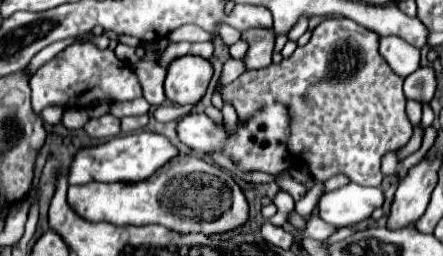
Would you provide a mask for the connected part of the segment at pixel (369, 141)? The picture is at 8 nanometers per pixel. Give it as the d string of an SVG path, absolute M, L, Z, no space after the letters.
M324 18L314 30L306 46L298 46L290 58L280 64L270 64L262 70L246 70L234 82L222 88L222 98L232 102L238 118L244 120L252 110L264 102L284 102L292 108L292 138L288 150L294 162L308 164L316 180L328 180L336 174L350 176L360 186L380 186L380 158L388 150L402 148L412 136L412 124L406 116L406 96L402 92L402 78L378 54L378 34L352 22L350 18Z

